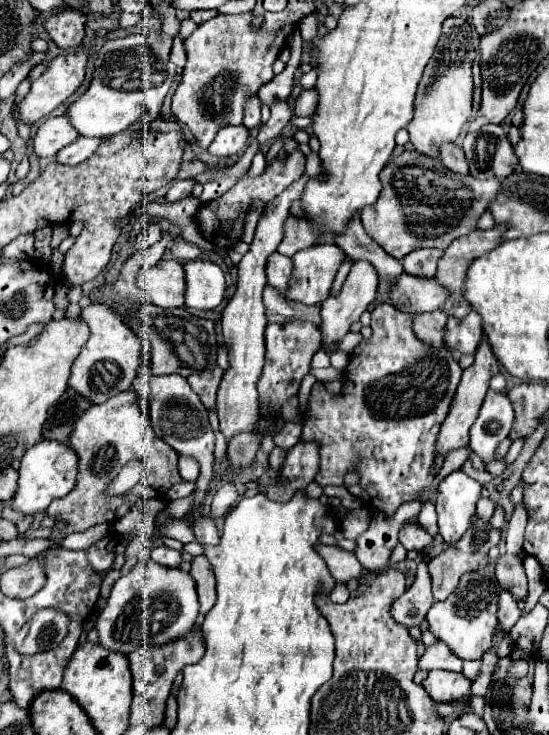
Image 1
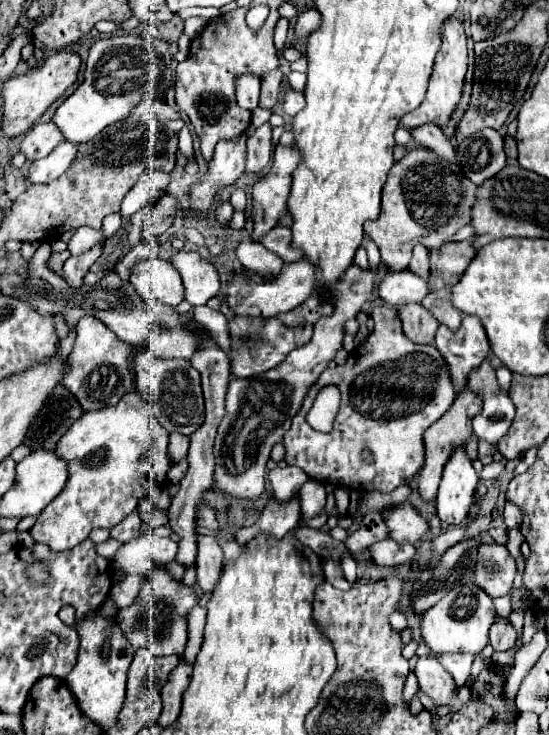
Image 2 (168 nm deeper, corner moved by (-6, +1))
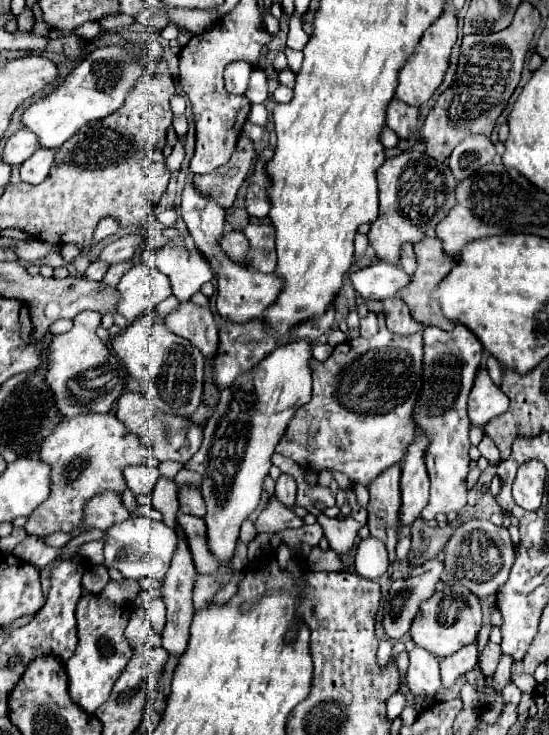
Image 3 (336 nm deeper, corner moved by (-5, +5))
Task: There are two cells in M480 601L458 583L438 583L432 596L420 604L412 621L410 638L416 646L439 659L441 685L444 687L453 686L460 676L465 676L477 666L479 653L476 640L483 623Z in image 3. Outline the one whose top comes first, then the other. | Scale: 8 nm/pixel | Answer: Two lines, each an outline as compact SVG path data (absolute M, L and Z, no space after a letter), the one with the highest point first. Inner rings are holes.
M438 583L432 596L419 606L409 629L410 638L416 646L444 659L467 644L476 643L482 628L482 604L474 594L458 583Z
M473 643L462 646L456 653L444 659L439 659L441 685L453 686L460 676L465 676L477 666L478 657L477 644Z

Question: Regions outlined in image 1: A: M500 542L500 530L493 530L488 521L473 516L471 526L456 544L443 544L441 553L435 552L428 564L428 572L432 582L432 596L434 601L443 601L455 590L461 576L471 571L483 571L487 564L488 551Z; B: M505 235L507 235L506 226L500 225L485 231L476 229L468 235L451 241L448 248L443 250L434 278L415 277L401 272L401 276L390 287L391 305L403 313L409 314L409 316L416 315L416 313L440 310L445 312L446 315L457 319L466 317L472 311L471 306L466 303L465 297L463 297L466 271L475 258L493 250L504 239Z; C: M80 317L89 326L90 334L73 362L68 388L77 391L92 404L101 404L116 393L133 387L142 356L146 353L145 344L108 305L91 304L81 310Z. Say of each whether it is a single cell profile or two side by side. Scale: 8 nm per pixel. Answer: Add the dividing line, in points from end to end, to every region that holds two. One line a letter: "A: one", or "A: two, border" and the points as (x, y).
A: one
B: two, border (434, 277), (448, 291), (448, 296), (440, 305), (440, 309)
C: one

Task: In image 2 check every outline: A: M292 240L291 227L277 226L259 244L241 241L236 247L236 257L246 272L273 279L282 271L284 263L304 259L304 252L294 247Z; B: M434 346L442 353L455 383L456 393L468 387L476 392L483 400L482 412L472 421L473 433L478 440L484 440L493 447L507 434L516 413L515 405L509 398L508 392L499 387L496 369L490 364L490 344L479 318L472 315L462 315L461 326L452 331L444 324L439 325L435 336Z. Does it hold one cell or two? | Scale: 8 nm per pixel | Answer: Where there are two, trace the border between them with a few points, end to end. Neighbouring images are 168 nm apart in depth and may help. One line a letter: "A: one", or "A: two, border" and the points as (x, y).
A: two, border (260, 243), (272, 250), (283, 263)
B: two, border (488, 358), (484, 359), (470, 371), (465, 380), (466, 386)

